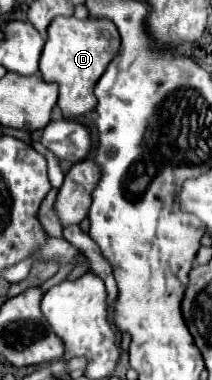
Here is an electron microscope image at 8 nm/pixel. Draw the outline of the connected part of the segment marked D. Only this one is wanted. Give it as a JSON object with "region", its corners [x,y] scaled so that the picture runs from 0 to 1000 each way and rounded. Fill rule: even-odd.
{"region":[[[274,45],[226,71],[226,103],[189,150],[189,192],[217,213],[264,213],[283,229],[274,282],[311,313],[396,303],[443,287],[443,224],[500,187],[509,166],[566,134],[566,92],[528,55],[509,50],[358,50],[358,45]],[[509,76],[547,103],[547,134],[491,134],[528,108],[491,103],[481,82]]]}

